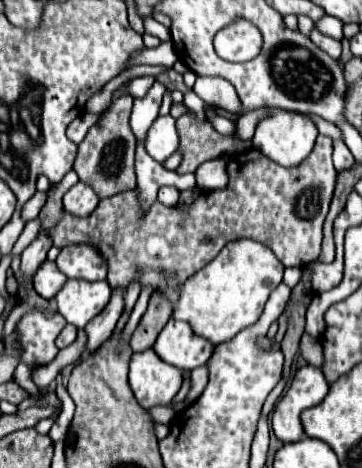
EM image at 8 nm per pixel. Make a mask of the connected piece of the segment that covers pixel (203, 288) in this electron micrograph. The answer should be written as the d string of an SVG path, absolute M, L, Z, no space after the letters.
M246 238L228 242L208 266L180 286L180 298L172 318L188 322L194 334L210 340L214 346L228 342L260 318L270 292L282 282L282 272L282 262L260 242Z

